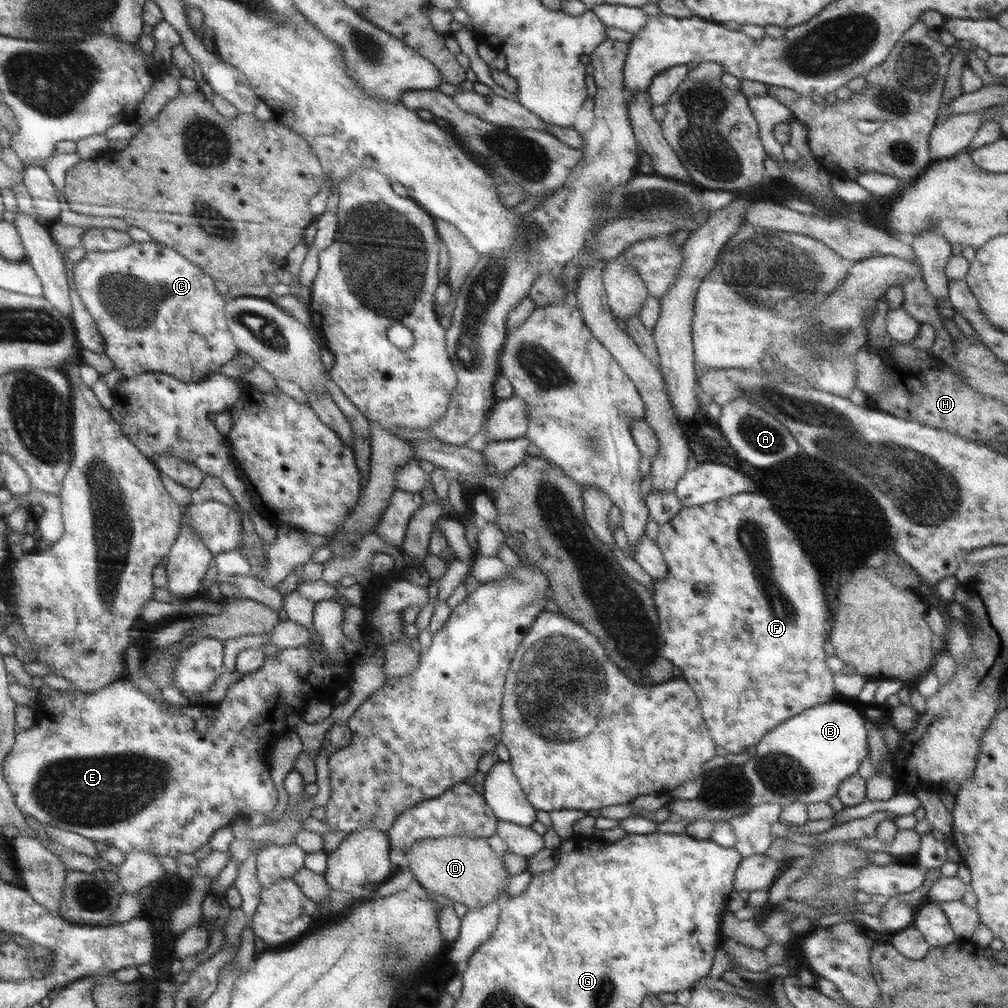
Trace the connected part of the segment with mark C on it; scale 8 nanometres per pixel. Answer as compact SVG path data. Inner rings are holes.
M134 240L125 247L114 249L113 251L88 251L80 259L80 262L72 265L71 280L76 284L75 287L78 294L82 297L83 303L95 320L98 330L105 340L105 355L112 360L115 368L121 370L127 378L134 378L145 372L156 371L167 372L178 380L185 380L186 383L200 383L206 380L210 373L218 373L220 367L234 359L240 351L226 320L225 306L227 296L222 296L222 293L217 289L215 280L209 274L206 274L206 272L193 262L190 262L185 256L161 242L152 240L140 242Z

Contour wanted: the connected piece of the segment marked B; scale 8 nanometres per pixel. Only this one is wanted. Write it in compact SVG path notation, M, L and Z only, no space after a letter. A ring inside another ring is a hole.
M839 698L807 708L767 732L756 755L742 765L744 776L753 786L747 805L827 802L837 794L840 783L857 772L869 752L865 718L859 706Z

